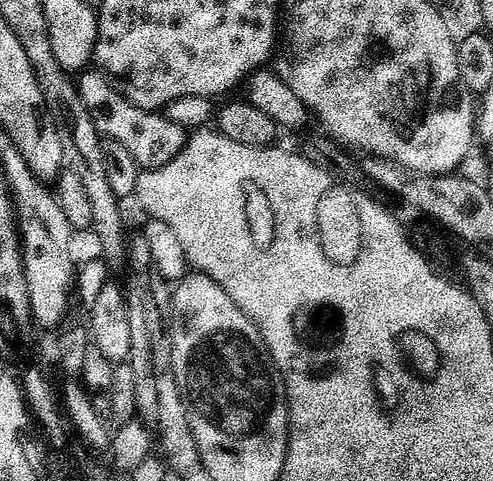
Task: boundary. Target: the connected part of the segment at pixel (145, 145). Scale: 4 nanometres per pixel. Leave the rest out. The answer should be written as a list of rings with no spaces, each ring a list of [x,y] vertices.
[[[84,73],[78,79],[80,82],[77,82],[77,89],[88,110],[98,115],[97,125],[100,135],[122,144],[135,157],[140,171],[164,170],[183,151],[185,145],[184,139],[182,137],[179,139],[180,131],[175,123],[168,122],[162,113],[136,109],[102,73],[91,73]]]

